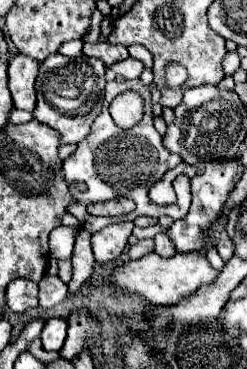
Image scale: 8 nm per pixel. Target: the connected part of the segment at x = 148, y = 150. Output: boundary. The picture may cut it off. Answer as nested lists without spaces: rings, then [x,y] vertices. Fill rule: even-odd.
[[[140,79],[136,81],[124,81],[124,83],[108,83],[106,85],[106,99],[104,99],[104,109],[102,113],[94,119],[92,123],[92,131],[90,135],[78,143],[76,151],[64,159],[62,163],[62,171],[64,171],[64,179],[70,187],[70,195],[76,199],[74,205],[68,205],[68,213],[72,213],[80,225],[88,231],[100,231],[106,225],[112,223],[120,223],[120,221],[134,221],[140,215],[148,215],[148,217],[162,217],[168,215],[172,219],[182,219],[190,207],[190,183],[180,183],[178,179],[174,181],[174,191],[178,201],[174,205],[150,205],[148,201],[148,189],[168,171],[174,169],[178,163],[182,163],[180,155],[174,155],[172,151],[168,151],[162,143],[160,133],[154,129],[152,123],[152,105],[150,105],[150,91],[140,83]],[[124,91],[136,91],[142,99],[144,99],[144,117],[140,123],[136,123],[130,129],[122,129],[114,123],[114,119],[108,113],[108,105],[116,99],[116,95],[124,93]],[[76,183],[84,183],[86,191],[84,193],[74,193],[74,185]],[[114,197],[128,197],[136,203],[136,209],[128,215],[120,215],[120,217],[92,217],[88,215],[86,207],[90,203],[96,201],[106,201],[106,199],[114,199]]]

